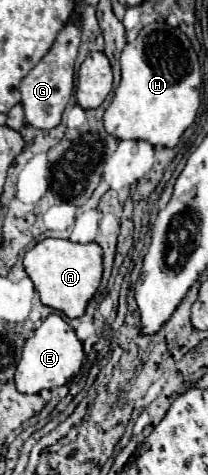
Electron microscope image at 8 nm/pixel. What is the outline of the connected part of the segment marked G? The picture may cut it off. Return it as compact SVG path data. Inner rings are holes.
M67 23L65 29L59 33L55 45L49 49L49 53L27 73L27 77L21 81L21 107L25 111L25 121L35 129L53 129L61 123L63 109L71 97L73 91L73 65L77 57L77 47L81 41L81 27Z

